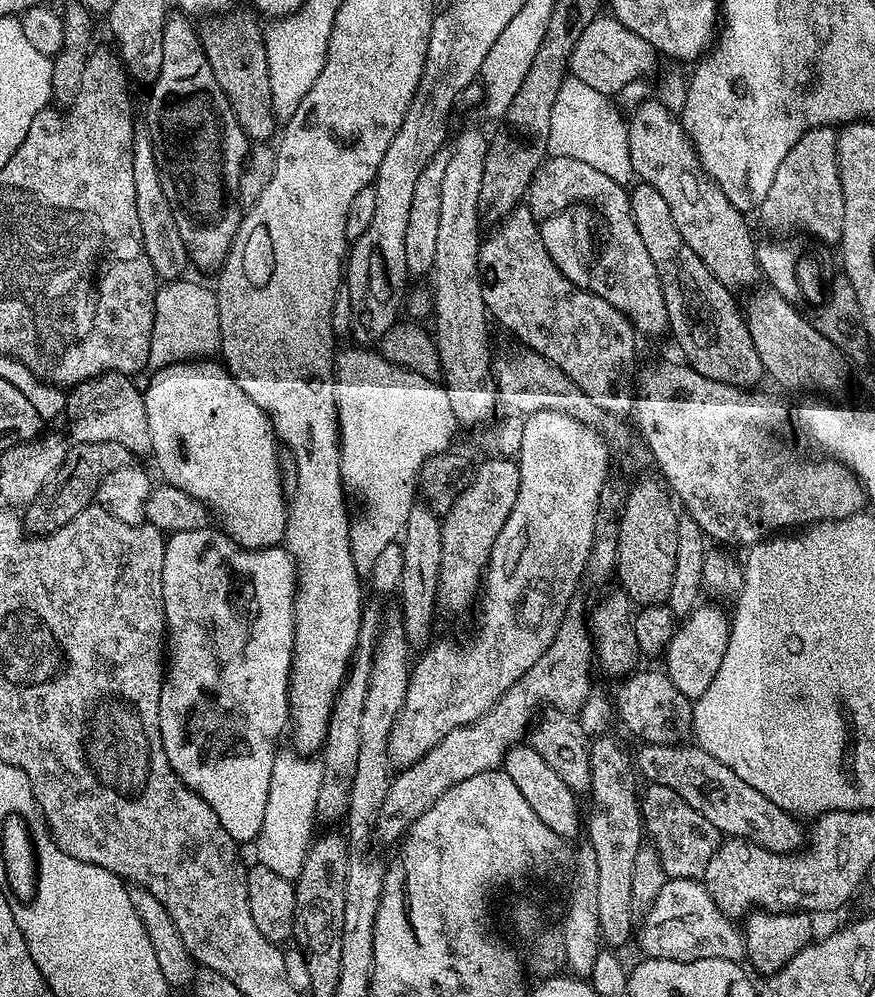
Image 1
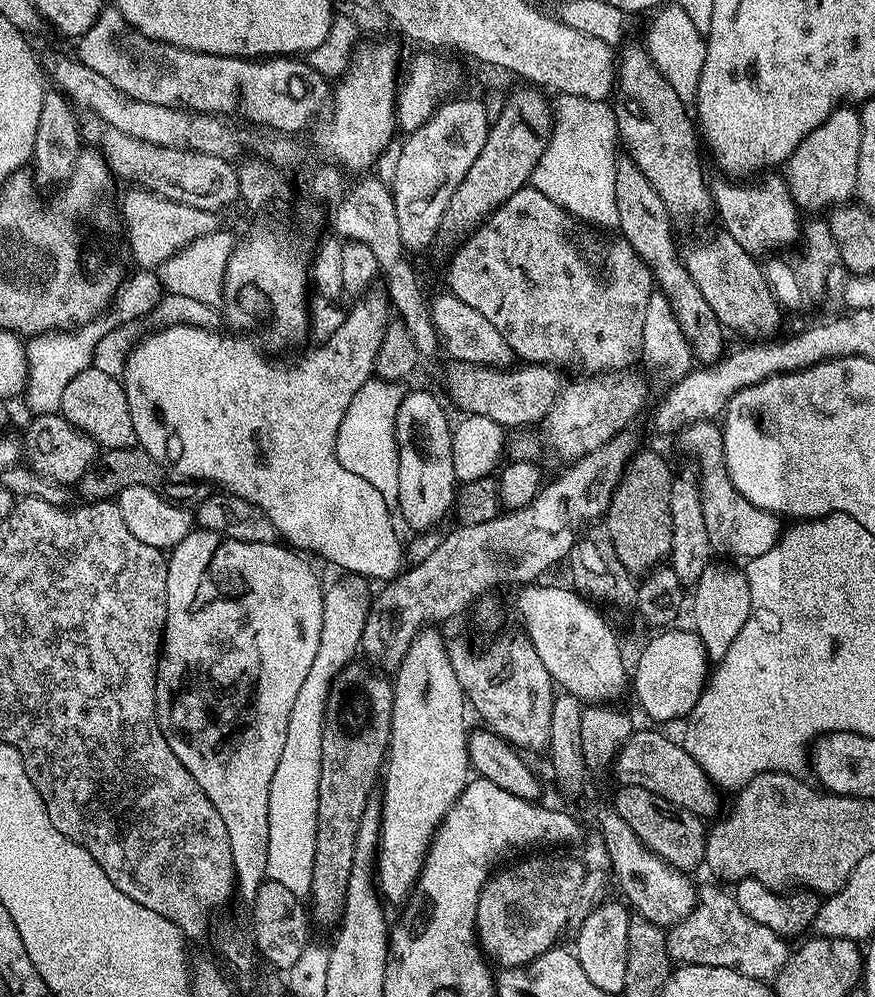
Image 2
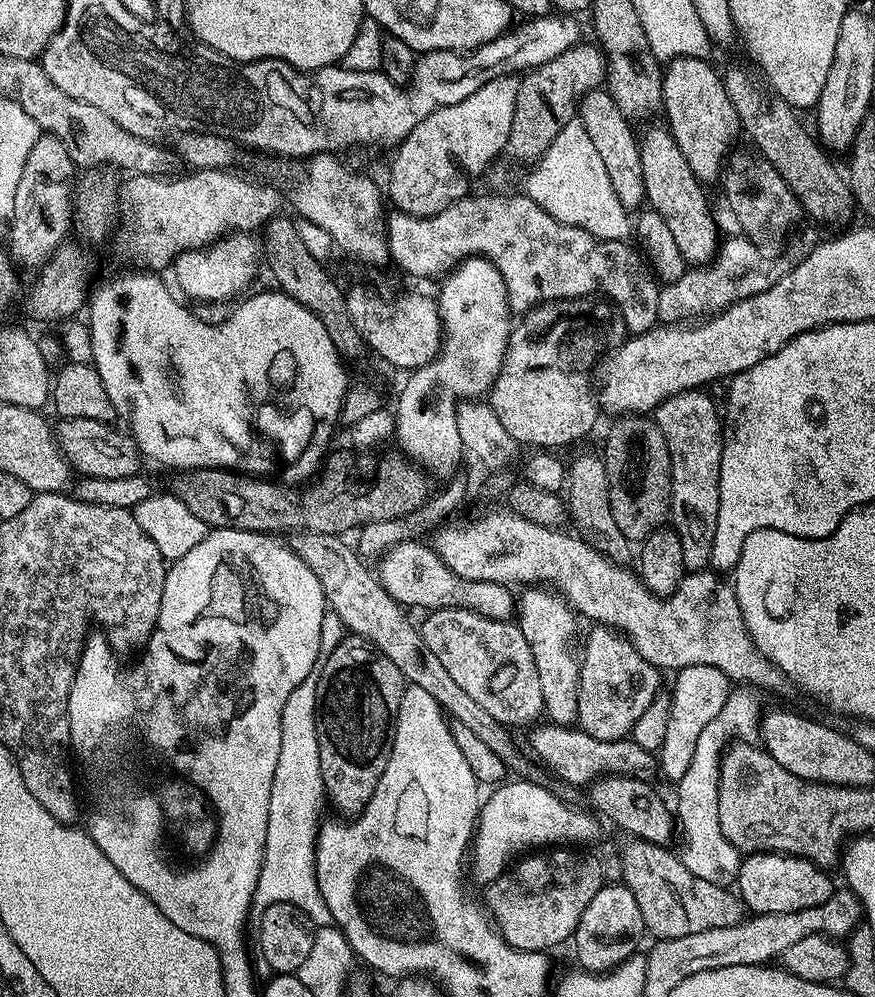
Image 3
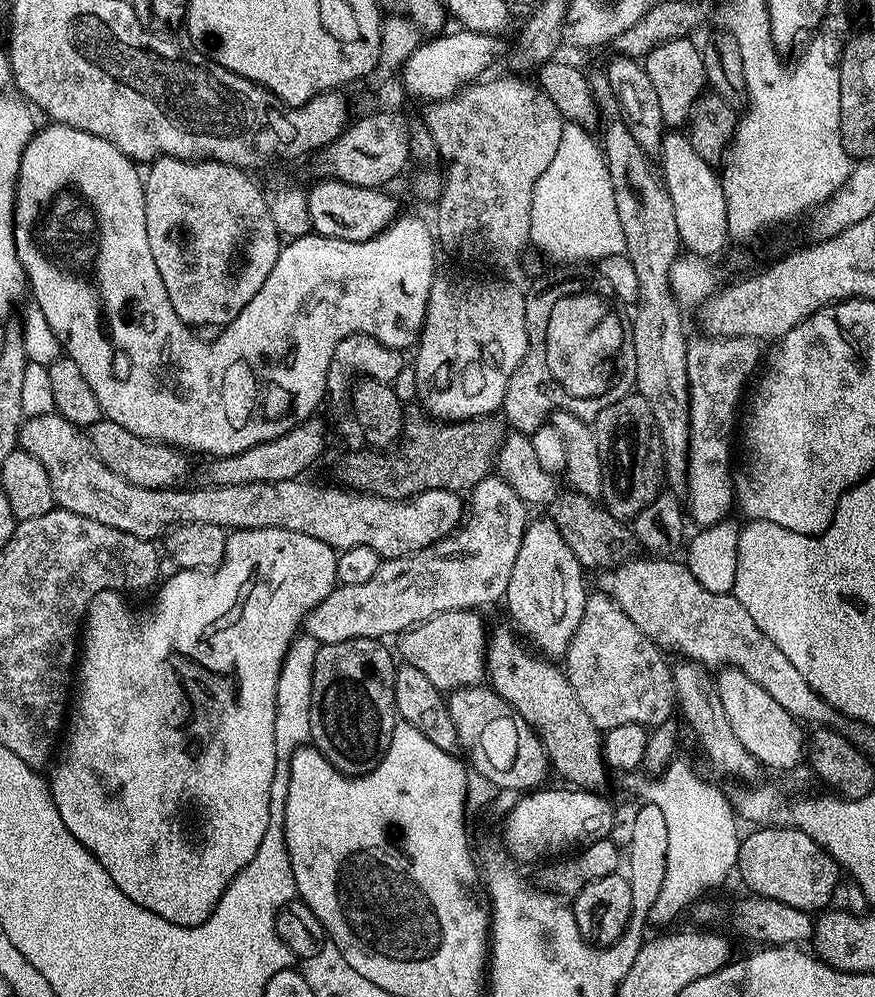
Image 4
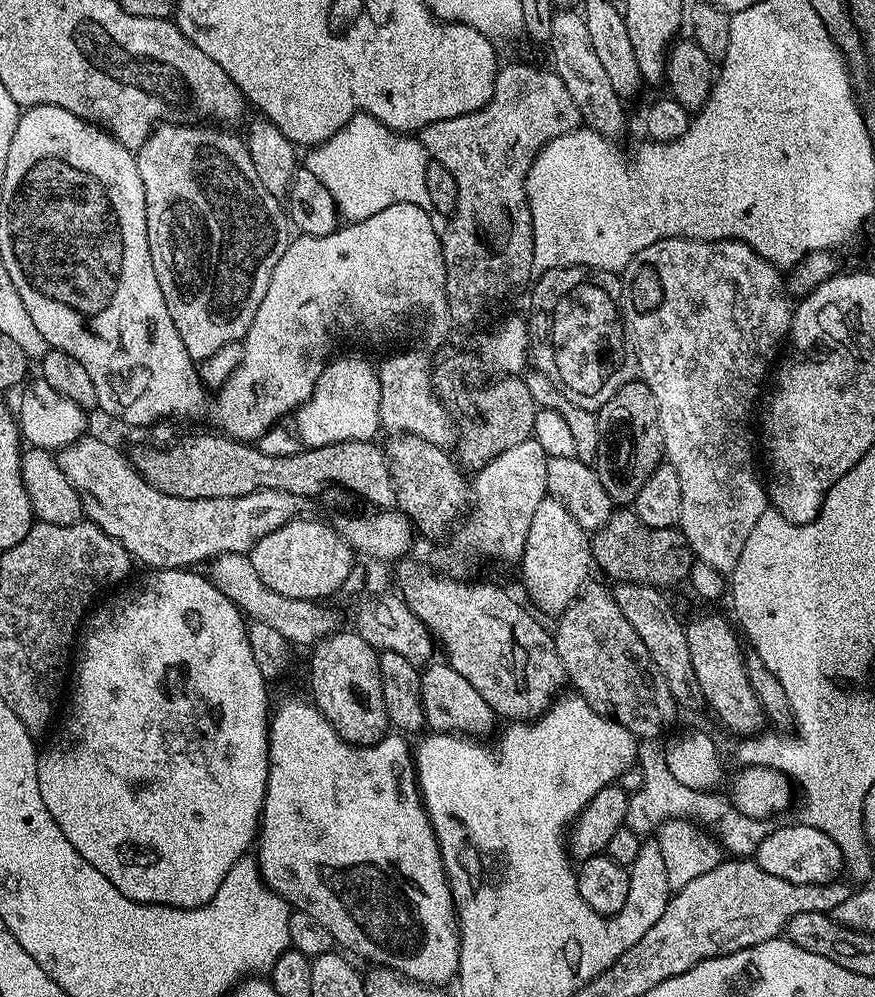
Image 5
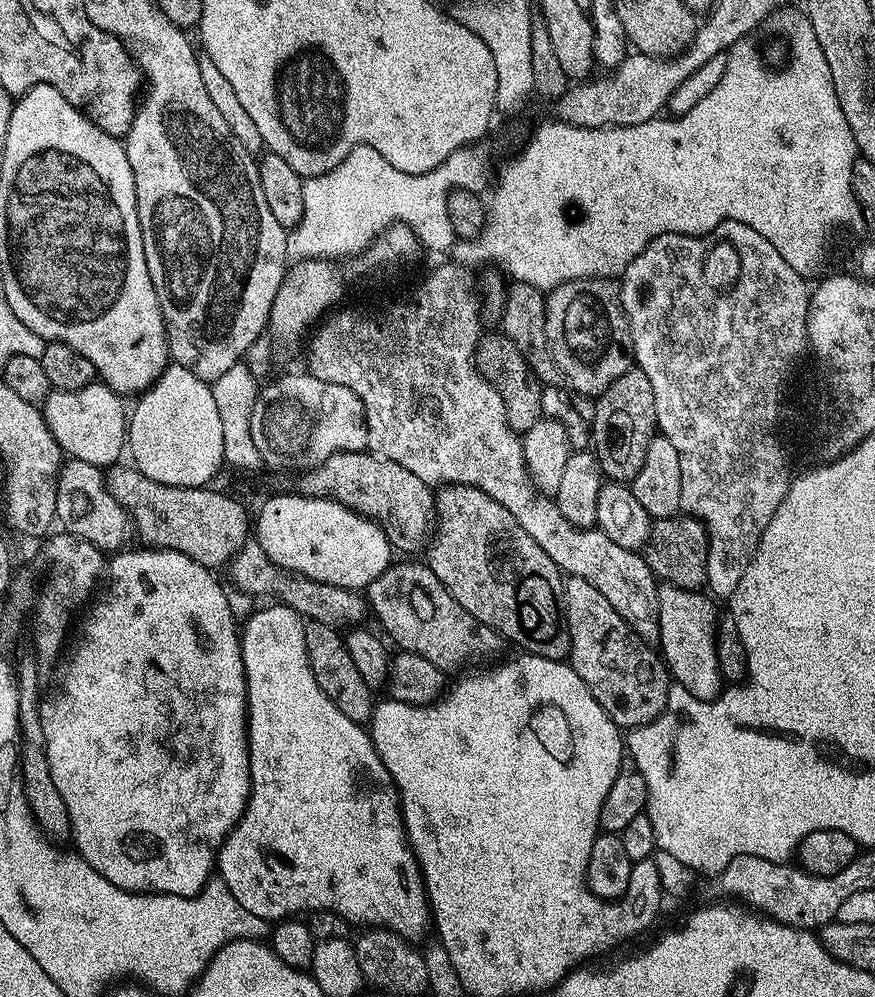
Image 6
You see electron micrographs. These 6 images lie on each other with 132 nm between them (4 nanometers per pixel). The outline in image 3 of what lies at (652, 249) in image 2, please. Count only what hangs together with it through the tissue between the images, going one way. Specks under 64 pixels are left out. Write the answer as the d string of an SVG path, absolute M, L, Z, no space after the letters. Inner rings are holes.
M606 90L588 92L581 98L578 105L578 119L586 126L586 134L590 134L590 142L594 142L594 147L598 149L598 154L602 158L602 163L606 165L606 174L610 174L610 183L614 186L614 194L618 194L618 202L629 210L636 210L645 203L644 183L642 182L642 160L640 158L640 141L637 133L632 133L633 121L622 114L618 102Z

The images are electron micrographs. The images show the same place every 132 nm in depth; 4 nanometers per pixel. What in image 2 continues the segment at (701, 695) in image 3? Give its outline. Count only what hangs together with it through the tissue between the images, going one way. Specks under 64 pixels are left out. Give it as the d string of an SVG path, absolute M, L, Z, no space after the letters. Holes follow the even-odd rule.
M710 562L706 568L696 580L693 587L694 598L690 600L690 608L692 604L692 618L694 620L693 629L703 642L704 648L708 652L708 659L711 663L720 663L722 658L726 656L726 652L730 648L734 639L738 636L738 633L742 626L746 624L749 614L752 613L752 599L750 598L750 588L747 573L740 571L728 564L728 562Z

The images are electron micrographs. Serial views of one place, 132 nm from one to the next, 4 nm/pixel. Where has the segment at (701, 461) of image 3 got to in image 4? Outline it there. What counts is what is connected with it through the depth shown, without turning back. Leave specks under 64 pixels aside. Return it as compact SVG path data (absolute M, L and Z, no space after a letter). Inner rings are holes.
M603 71L591 73L588 85L592 96L596 99L596 108L600 111L602 128L604 124L604 161L610 170L610 186L614 186L614 202L618 206L618 222L622 222L624 235L624 251L628 261L634 266L634 274L638 274L638 290L640 298L635 309L636 317L630 320L630 343L634 346L636 359L635 391L646 398L646 406L650 406L650 414L654 414L654 422L660 431L664 447L664 470L667 483L673 489L685 487L688 479L688 439L690 438L690 394L688 393L688 344L684 340L684 320L680 317L681 305L678 303L670 286L670 270L676 257L681 255L682 247L678 225L675 221L674 206L671 205L670 194L665 188L661 173L654 163L653 157L626 130L626 122L620 113L618 98L614 90L610 90L610 82Z

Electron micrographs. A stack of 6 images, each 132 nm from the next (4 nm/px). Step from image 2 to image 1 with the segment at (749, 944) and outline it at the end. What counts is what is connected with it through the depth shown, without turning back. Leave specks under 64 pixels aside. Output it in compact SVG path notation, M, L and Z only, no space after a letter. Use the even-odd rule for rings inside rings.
M669 878L643 916L644 921L638 924L638 940L640 936L640 948L647 959L674 962L694 962L702 958L726 958L737 962L745 959L743 931L733 917L718 910L714 898L710 898L699 879Z

